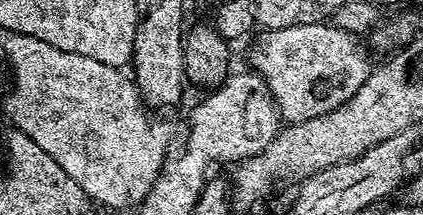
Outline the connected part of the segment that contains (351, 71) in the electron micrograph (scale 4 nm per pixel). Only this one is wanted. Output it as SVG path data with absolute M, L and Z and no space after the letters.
M316 22L278 30L262 29L260 33L252 39L250 67L267 84L277 112L286 123L311 120L338 109L355 96L370 74L369 54L361 43L364 41L338 26Z

